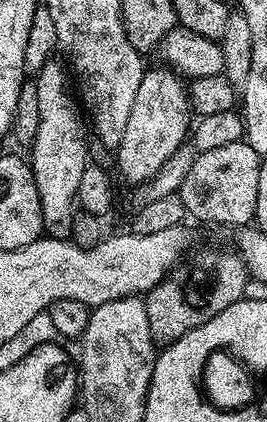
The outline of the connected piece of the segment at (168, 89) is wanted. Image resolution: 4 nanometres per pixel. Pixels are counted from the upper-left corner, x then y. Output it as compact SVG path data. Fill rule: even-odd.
M149 68L142 83L138 83L138 95L134 95L134 107L130 107L130 119L126 131L122 131L122 143L115 152L116 169L128 181L149 181L185 144L190 133L190 102L188 85L179 73L167 68Z

